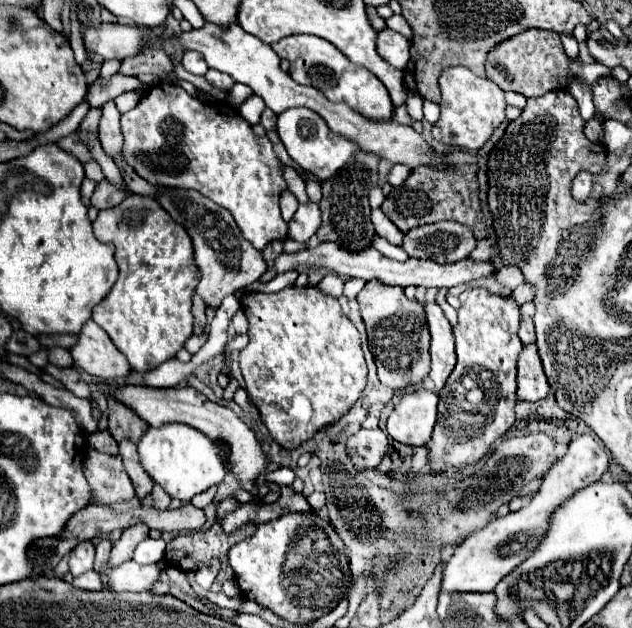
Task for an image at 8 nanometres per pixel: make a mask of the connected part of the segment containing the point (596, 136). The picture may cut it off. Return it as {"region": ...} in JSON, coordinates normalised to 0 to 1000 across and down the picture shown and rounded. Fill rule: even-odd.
{"region":[[[934,191],[929,194],[922,207],[929,221],[938,228],[953,228],[956,218],[956,199],[945,191]]]}

